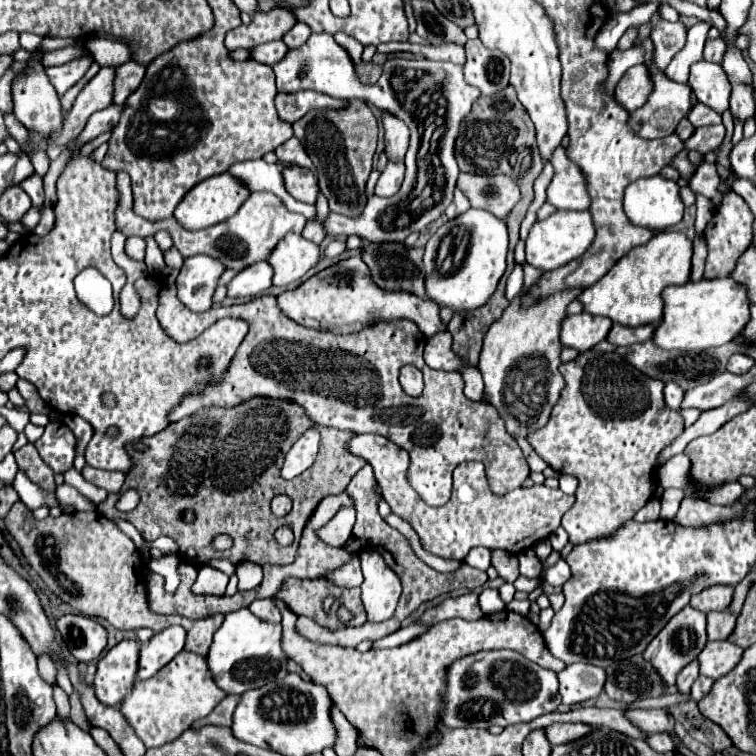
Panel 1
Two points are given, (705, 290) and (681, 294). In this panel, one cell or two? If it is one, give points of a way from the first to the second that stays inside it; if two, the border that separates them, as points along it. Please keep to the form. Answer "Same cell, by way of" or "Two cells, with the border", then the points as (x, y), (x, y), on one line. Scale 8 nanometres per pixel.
Same cell, by way of (693, 291)

